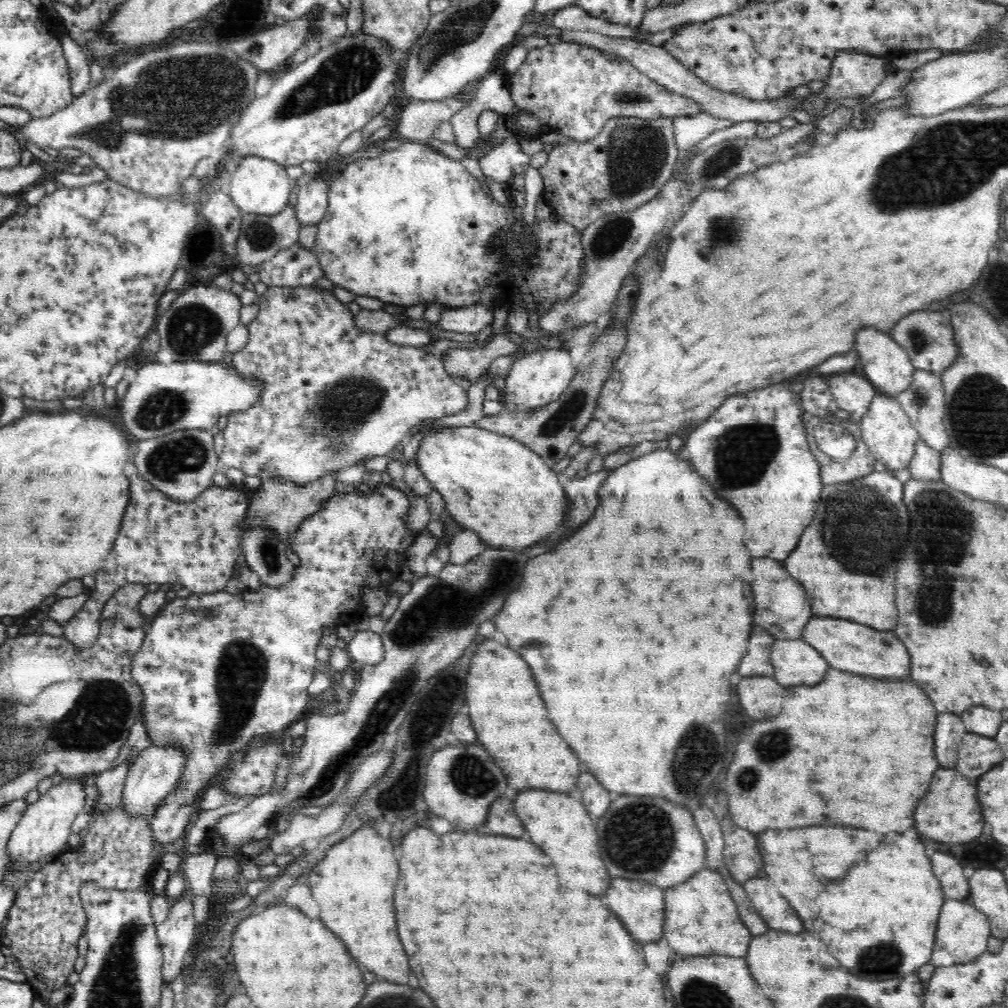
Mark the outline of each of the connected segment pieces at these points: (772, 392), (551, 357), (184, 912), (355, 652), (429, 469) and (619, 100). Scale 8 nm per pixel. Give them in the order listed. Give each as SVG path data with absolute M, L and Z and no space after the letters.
M791 377L766 388L727 396L724 402L705 421L690 430L685 436L683 446L678 450L679 455L684 460L690 460L692 466L696 468L696 472L700 472L700 476L704 476L708 480L708 484L712 484L712 488L716 488L716 492L720 494L720 500L728 500L740 512L740 516L746 522L746 530L748 530L744 542L750 548L750 554L754 558L756 556L768 556L768 558L774 558L774 560L782 563L788 558L788 552L792 552L792 548L796 548L796 540L800 540L800 536L804 534L804 528L812 522L812 516L814 516L814 512L820 504L820 492L824 487L819 462L814 454L810 453L808 441L806 441L806 430L804 429L804 423L802 423L804 410L801 407L798 394L791 389L796 380L799 380L799 377Z
M538 348L534 353L522 356L514 366L510 368L510 374L506 378L506 390L504 400L508 404L520 404L524 408L539 408L554 402L571 385L575 378L577 366L574 366L572 358L563 348Z
M186 893L170 907L168 918L156 925L156 934L162 949L160 974L164 982L171 982L180 974L184 956L200 934L194 919L192 893Z
M358 630L347 642L346 652L351 660L363 665L377 665L383 658L385 649L380 635L368 630Z
M469 426L468 428L450 427L450 430L436 432L436 436L434 436L434 432L430 432L424 438L424 442L422 442L416 458L418 458L418 464L416 466L420 467L420 471L424 473L424 478L428 479L428 483L442 494L442 498L446 502L446 509L454 520L459 522L462 528L472 529L488 546L516 548L516 552L520 552L520 548L530 548L532 544L538 544L540 540L546 540L548 536L552 536L552 532L558 532L560 530L560 524L564 524L564 504L568 504L568 500L564 496L563 478L558 472L552 469L549 462L542 460L542 457L538 453L530 450L530 448L516 439L476 426Z
M564 42L550 44L548 43L542 48L535 48L527 55L526 62L523 62L516 70L516 74L510 76L510 97L514 101L515 106L524 110L520 116L516 116L516 120L520 120L520 124L526 128L524 134L519 138L536 137L540 134L540 126L542 132L544 130L554 130L562 136L570 136L574 140L580 142L588 142L590 138L594 139L602 127L608 120L619 117L624 118L640 118L644 120L656 120L659 118L675 119L678 116L694 116L694 114L704 114L703 106L700 102L688 96L680 96L672 94L660 82L650 80L646 74L640 72L631 61L625 60L614 63L609 59L608 52L592 46L580 46L577 43Z

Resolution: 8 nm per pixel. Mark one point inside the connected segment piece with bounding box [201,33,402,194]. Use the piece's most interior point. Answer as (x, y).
(308, 112)

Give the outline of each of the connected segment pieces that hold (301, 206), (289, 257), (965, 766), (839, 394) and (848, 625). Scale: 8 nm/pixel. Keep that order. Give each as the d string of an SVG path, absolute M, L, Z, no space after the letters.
M323 178L295 188L297 202L292 205L300 225L316 225L328 206L328 182Z
M292 240L289 248L276 252L274 258L261 263L257 272L267 287L310 287L324 278L316 251L303 248L297 240Z
M966 732L959 740L955 769L976 785L984 772L1004 760L1004 753L996 739Z
M836 373L826 377L829 382L829 391L836 404L850 414L849 419L859 423L872 398L878 393L870 381L858 377L854 373Z
M813 616L800 638L816 648L824 661L836 670L860 676L887 677L887 680L912 679L908 650L892 631L878 631L843 619Z

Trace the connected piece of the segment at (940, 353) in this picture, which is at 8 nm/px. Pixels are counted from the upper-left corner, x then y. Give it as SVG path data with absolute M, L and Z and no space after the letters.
M912 312L898 320L889 334L908 353L915 368L940 375L956 360L956 339L952 336L952 327L948 326L946 316L940 312Z

